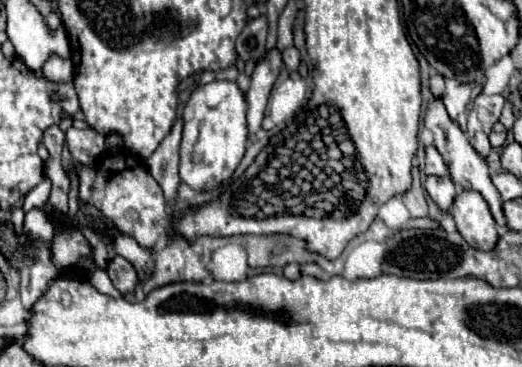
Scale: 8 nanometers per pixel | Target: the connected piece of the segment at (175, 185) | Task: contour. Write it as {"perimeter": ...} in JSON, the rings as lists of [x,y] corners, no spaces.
{"perimeter":[[[177,118],[169,136],[157,146],[157,150],[145,162],[149,174],[163,188],[163,194],[165,194],[165,200],[169,206],[177,200],[177,190],[181,184],[181,180],[179,180],[179,156],[177,156],[177,148],[181,144],[181,128],[183,128],[183,120]]]}

